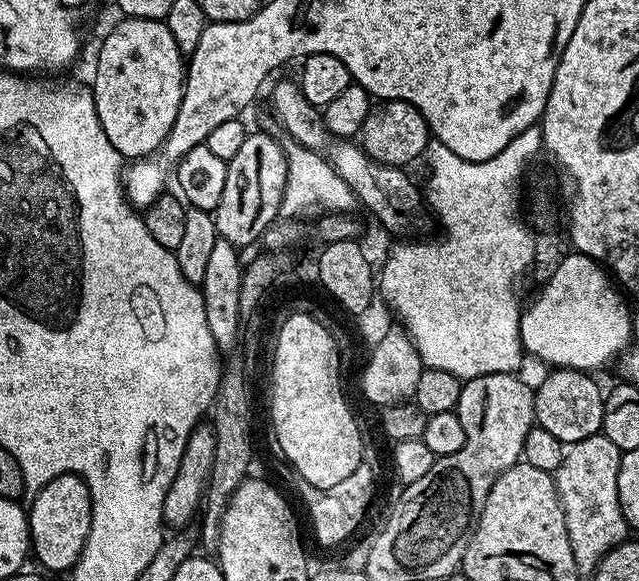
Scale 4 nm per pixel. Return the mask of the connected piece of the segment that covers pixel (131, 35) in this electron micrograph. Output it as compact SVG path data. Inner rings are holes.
M129 16L122 20L99 49L99 58L95 61L95 82L90 82L89 88L95 97L97 119L101 119L105 135L109 135L109 143L117 147L124 159L138 159L150 157L163 148L163 141L177 119L185 84L185 54L177 47L173 35L169 35L166 20Z

